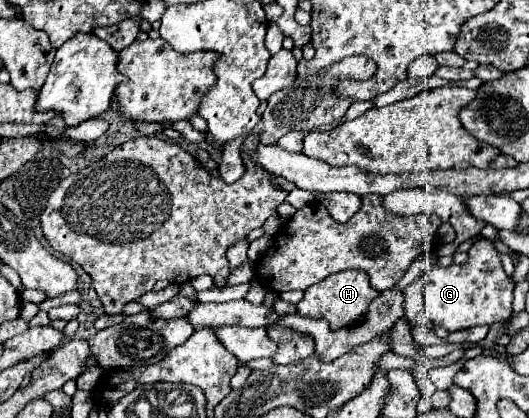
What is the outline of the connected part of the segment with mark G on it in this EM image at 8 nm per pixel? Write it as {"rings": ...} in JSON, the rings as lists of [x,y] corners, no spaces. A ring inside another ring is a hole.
{"rings":[[[479,240],[469,248],[469,260],[465,264],[451,264],[449,268],[433,266],[427,272],[427,284],[423,288],[423,306],[435,326],[443,326],[449,332],[469,326],[503,322],[511,314],[513,284],[503,272],[499,252],[489,240]]]}

